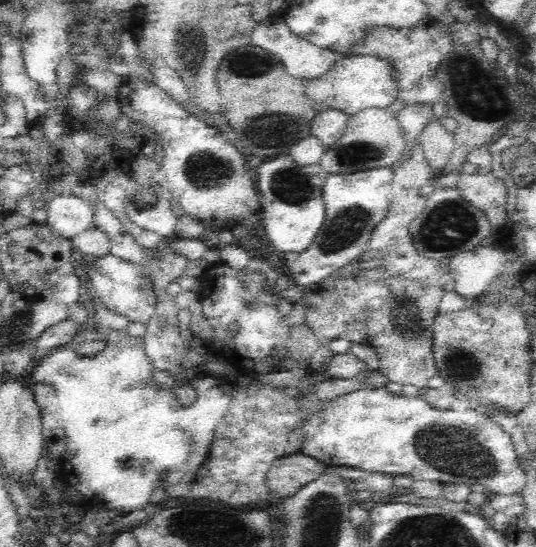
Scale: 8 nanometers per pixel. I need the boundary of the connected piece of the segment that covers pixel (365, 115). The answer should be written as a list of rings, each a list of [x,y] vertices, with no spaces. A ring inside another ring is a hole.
[[[364,109],[348,119],[344,135],[326,149],[320,167],[326,173],[354,173],[358,169],[380,169],[394,165],[404,153],[406,139],[400,129],[398,117],[386,113],[384,109]]]

